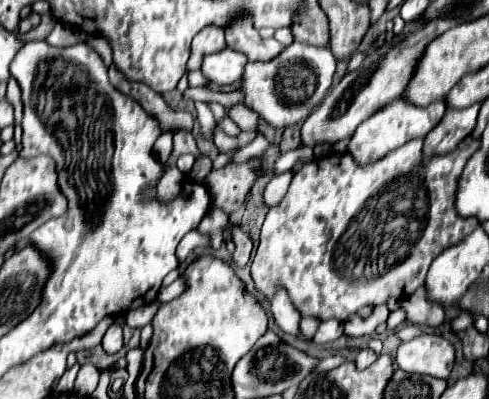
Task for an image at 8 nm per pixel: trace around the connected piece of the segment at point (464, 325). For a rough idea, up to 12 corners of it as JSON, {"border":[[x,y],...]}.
{"border":[[463,311],[451,321],[454,332],[466,330],[473,325],[472,314]]}

